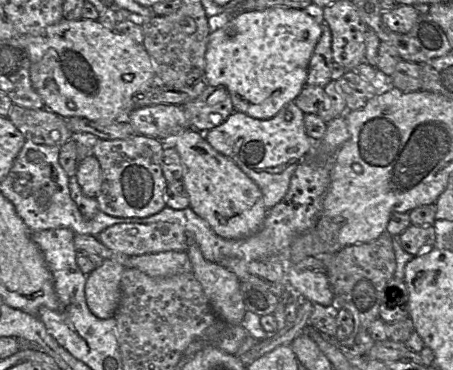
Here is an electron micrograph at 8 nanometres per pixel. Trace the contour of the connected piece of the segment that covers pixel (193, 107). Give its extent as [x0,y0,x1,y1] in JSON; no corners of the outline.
[182,86,234,133]

